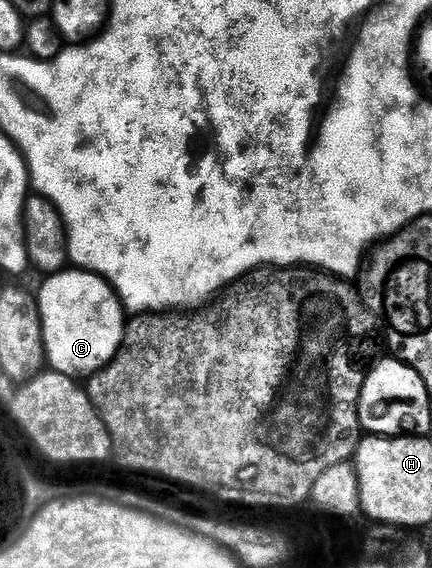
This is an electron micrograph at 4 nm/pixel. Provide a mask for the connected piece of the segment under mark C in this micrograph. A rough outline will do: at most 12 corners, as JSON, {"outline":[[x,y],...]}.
{"outline":[[53,273],[38,292],[47,364],[105,369],[126,310],[104,278]]}

